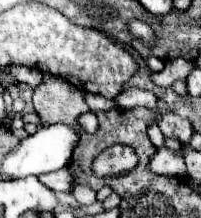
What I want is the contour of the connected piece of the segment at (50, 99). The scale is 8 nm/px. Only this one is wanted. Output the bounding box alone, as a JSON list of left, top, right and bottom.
[32,77,88,127]

